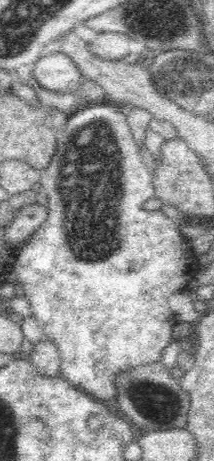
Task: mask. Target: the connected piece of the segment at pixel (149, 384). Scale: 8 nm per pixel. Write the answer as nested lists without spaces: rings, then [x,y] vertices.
[[[160,362],[138,368],[130,374],[118,378],[118,410],[130,418],[130,422],[140,428],[140,432],[168,432],[188,428],[190,418],[190,398],[188,390],[172,378],[172,370]]]

